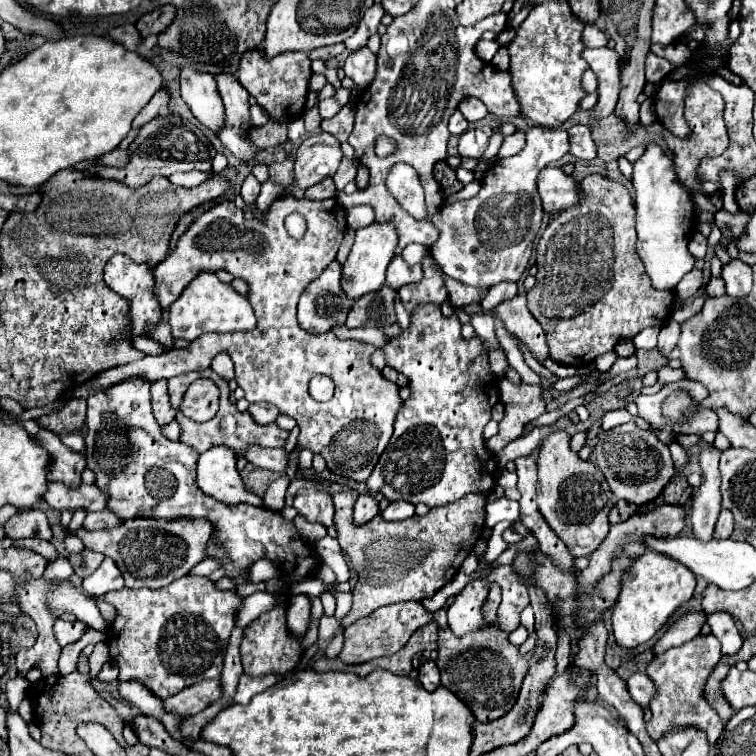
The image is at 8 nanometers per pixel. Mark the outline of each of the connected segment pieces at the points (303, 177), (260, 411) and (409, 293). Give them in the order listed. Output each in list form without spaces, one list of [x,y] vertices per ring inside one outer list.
[[[316,133],[302,141],[294,155],[296,181],[288,187],[296,199],[304,197],[304,191],[326,177],[332,177],[342,161],[340,143],[330,133]]]
[[[252,403],[248,407],[250,415],[254,417],[256,423],[262,423],[262,425],[268,425],[268,423],[274,423],[276,417],[278,417],[278,407],[272,405],[272,403]]]
[[[428,257],[422,263],[422,267],[424,267],[424,279],[418,283],[412,283],[412,285],[404,285],[398,291],[406,311],[412,311],[412,307],[416,303],[440,303],[442,305],[448,297],[448,289],[442,279],[444,273],[440,271],[440,267],[436,267],[432,257]]]

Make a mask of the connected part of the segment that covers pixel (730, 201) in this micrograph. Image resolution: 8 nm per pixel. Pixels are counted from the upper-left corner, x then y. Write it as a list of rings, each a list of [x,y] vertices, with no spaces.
[[[724,171],[720,177],[722,177],[720,183],[722,183],[722,195],[724,195],[724,209],[730,213],[740,211],[740,207],[734,203],[734,189],[736,189],[738,177],[732,171]]]

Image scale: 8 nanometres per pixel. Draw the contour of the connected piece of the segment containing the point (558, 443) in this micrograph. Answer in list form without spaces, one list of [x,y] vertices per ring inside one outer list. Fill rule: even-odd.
[[[568,431],[550,433],[538,447],[538,487],[536,499],[538,507],[558,535],[560,541],[566,543],[574,557],[590,555],[598,549],[598,545],[606,539],[610,521],[608,513],[614,507],[614,495],[608,487],[606,477],[592,461],[582,461],[576,451],[570,449],[572,435]]]

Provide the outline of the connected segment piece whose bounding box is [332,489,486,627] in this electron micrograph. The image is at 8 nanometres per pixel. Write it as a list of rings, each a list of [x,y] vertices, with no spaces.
[[[354,489],[332,495],[334,509],[336,509],[334,527],[338,531],[340,547],[350,557],[352,567],[358,573],[358,585],[352,591],[352,595],[354,595],[352,611],[342,619],[344,627],[352,625],[360,617],[370,615],[372,611],[376,611],[382,605],[404,601],[404,599],[432,597],[438,589],[442,589],[448,581],[454,579],[462,561],[470,555],[470,551],[474,549],[474,543],[480,539],[482,529],[484,529],[484,519],[486,519],[486,511],[484,511],[486,497],[476,493],[476,495],[464,495],[464,499],[456,501],[452,505],[430,509],[430,513],[424,517],[414,515],[414,517],[404,519],[404,521],[386,521],[382,515],[378,515],[376,519],[372,519],[364,525],[354,525],[351,510],[353,510],[358,495]]]

